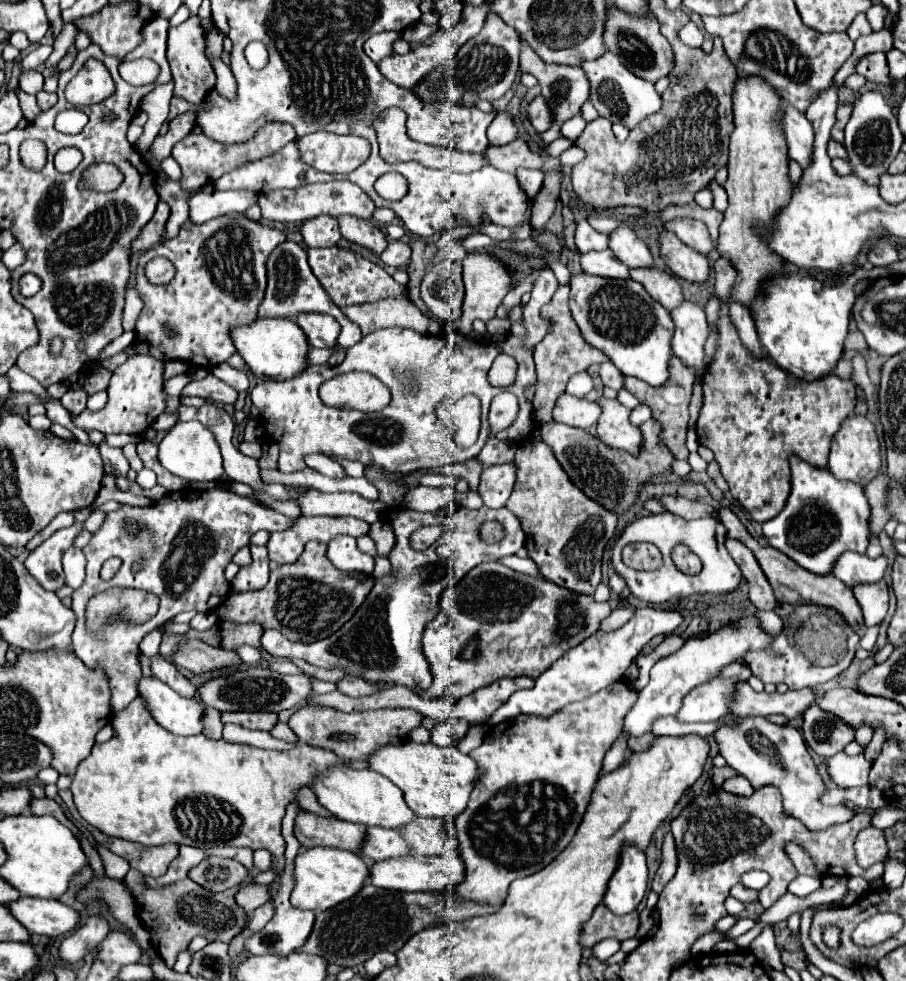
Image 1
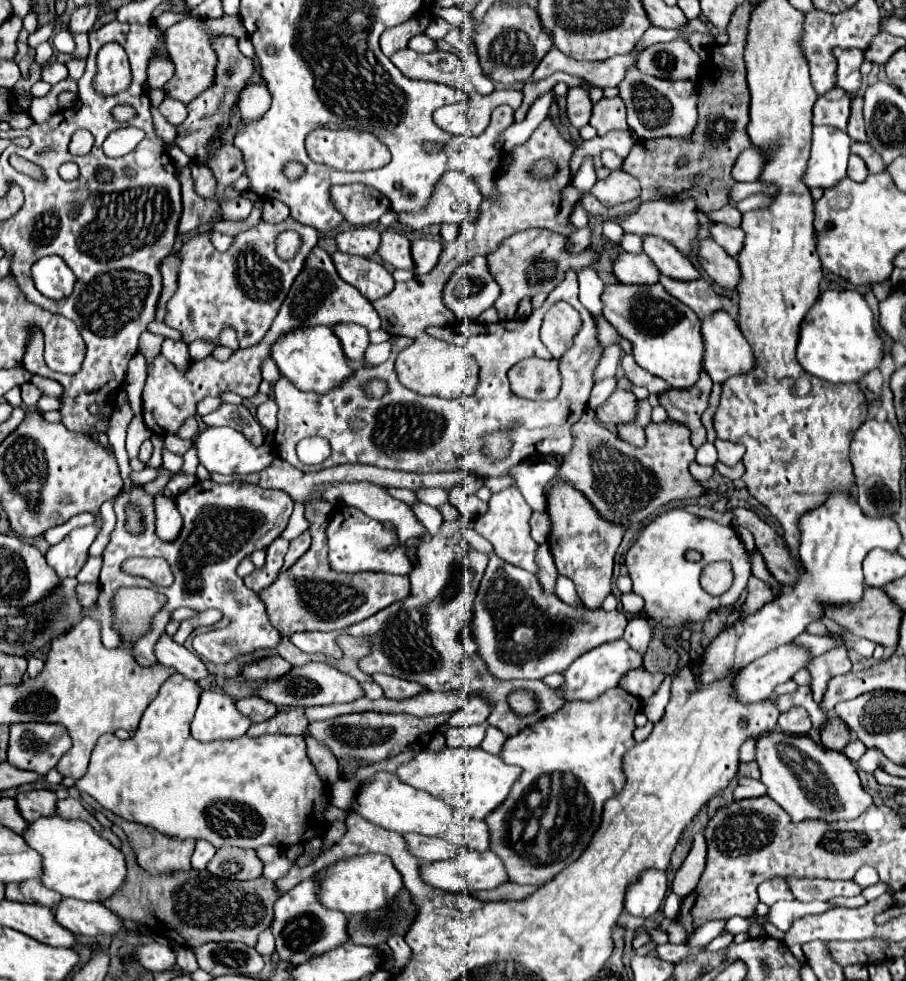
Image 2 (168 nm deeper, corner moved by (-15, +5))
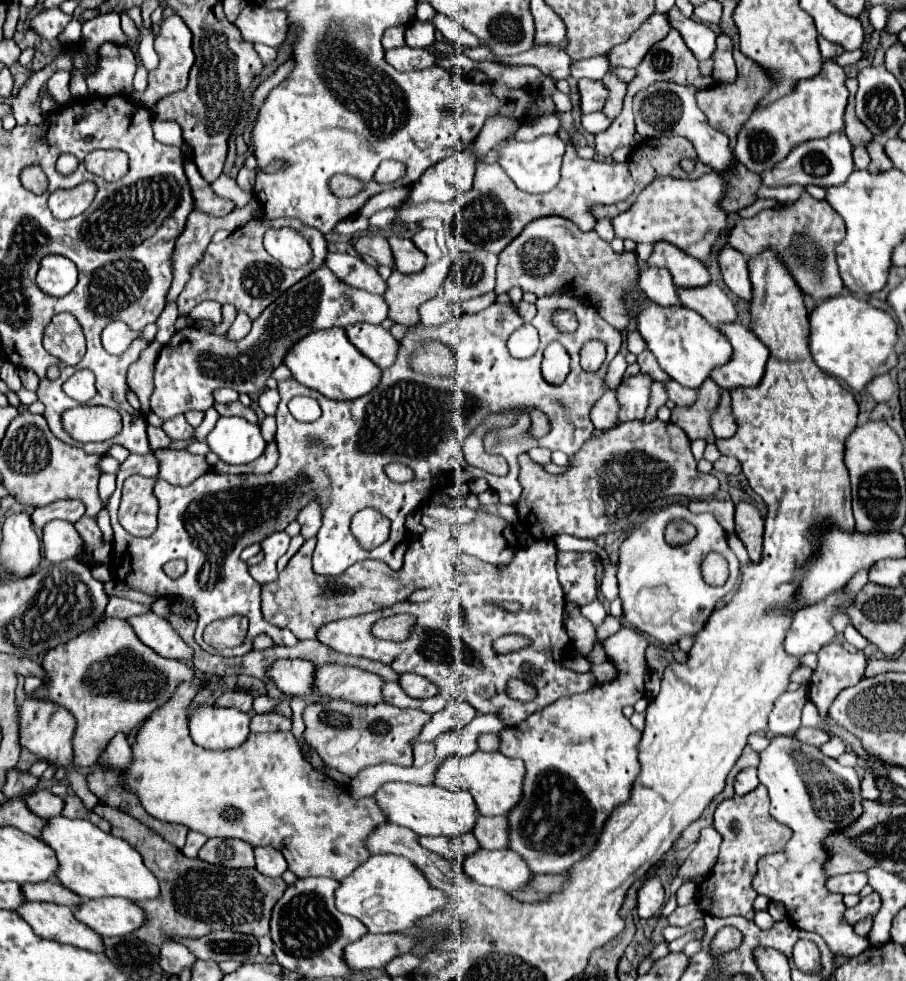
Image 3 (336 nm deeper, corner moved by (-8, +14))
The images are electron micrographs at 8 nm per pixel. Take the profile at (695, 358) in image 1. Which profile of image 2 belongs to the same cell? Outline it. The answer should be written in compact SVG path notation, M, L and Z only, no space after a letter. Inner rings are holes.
M714 311L712 315L702 319L702 337L704 337L704 357L702 357L702 367L708 371L714 383L722 383L728 377L736 373L750 371L754 367L752 359L752 349L744 335L738 329L738 323L732 321L732 317L726 311Z

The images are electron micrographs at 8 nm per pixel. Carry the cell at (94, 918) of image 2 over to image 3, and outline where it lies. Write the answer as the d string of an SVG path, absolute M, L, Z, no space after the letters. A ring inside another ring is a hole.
M121 898L87 900L75 910L75 916L101 936L127 936L147 920L143 908Z

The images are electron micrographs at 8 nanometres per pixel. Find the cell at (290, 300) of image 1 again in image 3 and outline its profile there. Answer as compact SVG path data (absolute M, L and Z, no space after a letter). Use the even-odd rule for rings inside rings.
M319 268L317 272L309 274L305 280L289 288L285 296L279 296L273 304L269 304L257 320L253 320L251 332L243 340L227 340L225 334L215 334L207 328L197 328L197 326L187 326L179 332L173 334L173 338L165 344L159 352L159 358L154 368L154 391L151 396L151 410L161 418L169 420L177 414L189 412L189 410L207 410L213 406L213 392L219 388L233 388L243 394L259 394L267 390L265 380L271 376L271 372L283 364L283 358L287 352L307 334L317 332L317 330L327 330L327 328L347 328L351 324L359 322L369 322L369 324L381 324L387 318L387 304L383 296L369 294L365 290L357 288L347 288L329 272L329 268Z

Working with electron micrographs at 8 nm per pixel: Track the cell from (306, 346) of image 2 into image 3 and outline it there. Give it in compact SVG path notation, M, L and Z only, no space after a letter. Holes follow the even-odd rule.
M333 328L333 332L313 332L313 336L305 336L305 340L301 340L301 344L289 352L285 364L293 372L295 380L333 400L361 398L381 382L381 368L363 356L357 348L353 348L343 328Z

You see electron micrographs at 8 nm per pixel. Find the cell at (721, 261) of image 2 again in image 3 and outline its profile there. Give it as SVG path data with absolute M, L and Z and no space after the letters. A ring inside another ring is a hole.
M725 246L719 256L719 266L723 272L723 280L729 286L733 294L737 294L743 300L751 300L751 280L749 280L749 270L747 270L747 258L733 250L731 246Z

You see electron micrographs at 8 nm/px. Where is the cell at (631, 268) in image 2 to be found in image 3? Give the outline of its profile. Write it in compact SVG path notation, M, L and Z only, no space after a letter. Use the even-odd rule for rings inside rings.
M643 266L639 286L647 294L647 298L659 306L681 306L677 286L673 284L673 278L665 268Z

